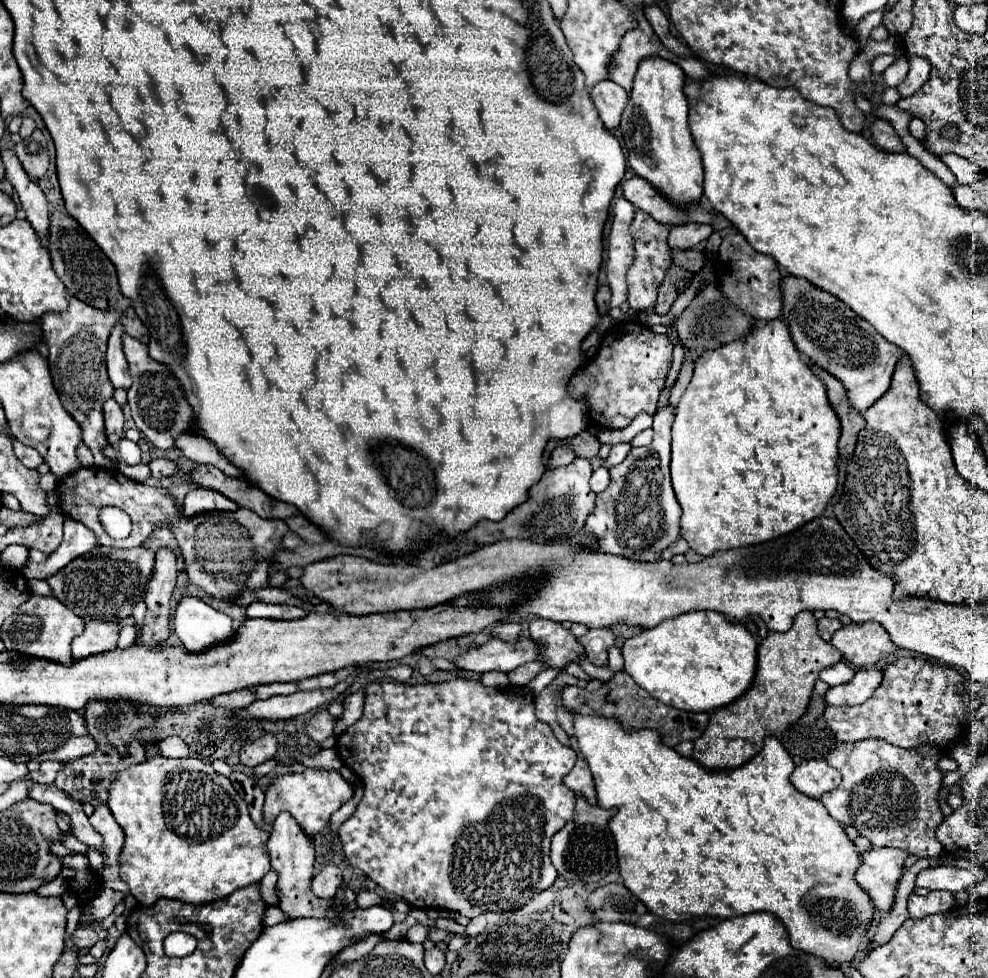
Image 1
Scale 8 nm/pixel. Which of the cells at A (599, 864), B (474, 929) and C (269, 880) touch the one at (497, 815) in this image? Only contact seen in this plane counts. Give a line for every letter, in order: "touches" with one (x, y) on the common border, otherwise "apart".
A: touches (557, 832)
B: touches (480, 914)
C: apart

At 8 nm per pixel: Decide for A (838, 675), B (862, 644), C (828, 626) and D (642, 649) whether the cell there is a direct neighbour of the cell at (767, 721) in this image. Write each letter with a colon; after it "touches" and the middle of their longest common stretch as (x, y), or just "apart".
A: touches (828, 666)
B: touches (837, 649)
C: touches (818, 634)
D: touches (745, 690)

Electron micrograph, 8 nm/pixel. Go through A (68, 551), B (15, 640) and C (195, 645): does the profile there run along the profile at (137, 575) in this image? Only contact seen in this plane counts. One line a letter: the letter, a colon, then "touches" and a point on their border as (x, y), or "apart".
A: touches (72, 560)
B: touches (68, 608)
C: apart

